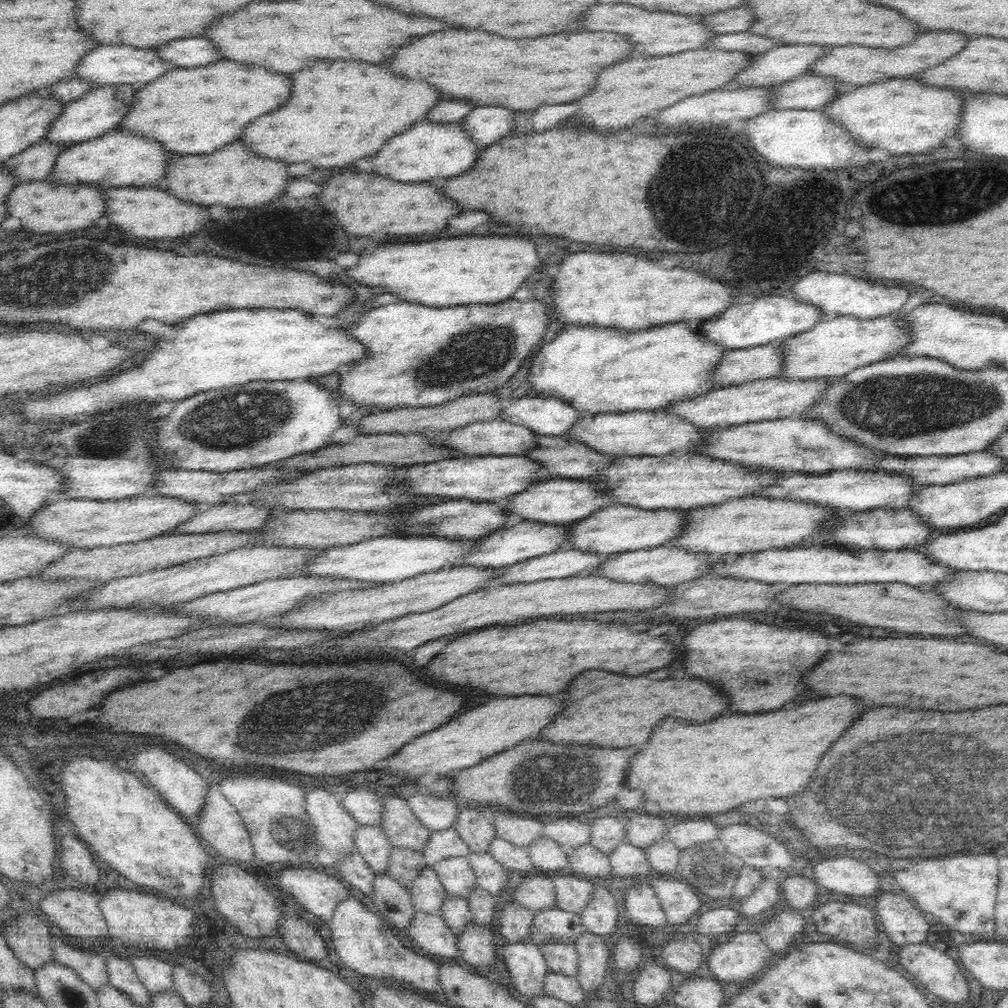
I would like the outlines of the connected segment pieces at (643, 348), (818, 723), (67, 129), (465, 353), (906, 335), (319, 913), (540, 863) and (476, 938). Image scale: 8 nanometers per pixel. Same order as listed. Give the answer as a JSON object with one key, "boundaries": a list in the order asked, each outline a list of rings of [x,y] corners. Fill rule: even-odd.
{"boundaries":[[[[670,323],[664,324],[664,326],[654,326],[654,328],[645,328],[640,330],[626,331],[622,329],[614,328],[592,328],[592,326],[572,326],[570,330],[562,332],[558,338],[547,342],[539,352],[533,356],[534,361],[532,362],[532,367],[527,376],[528,383],[530,386],[540,393],[542,397],[554,397],[558,398],[574,407],[574,409],[580,411],[582,414],[614,414],[614,413],[625,413],[634,411],[658,411],[668,404],[683,402],[686,400],[693,400],[694,398],[703,396],[704,394],[713,392],[717,390],[718,385],[712,383],[713,373],[717,366],[721,364],[724,356],[724,352],[727,352],[726,348],[714,341],[710,341],[704,337],[698,335],[697,327],[689,323]]],[[[832,696],[824,700],[806,702],[790,710],[776,710],[764,714],[732,714],[708,724],[680,724],[678,720],[662,722],[648,744],[636,754],[626,774],[626,786],[638,788],[646,794],[641,803],[649,800],[660,802],[660,815],[668,818],[692,818],[698,814],[720,814],[748,800],[788,798],[802,794],[816,772],[818,760],[830,746],[866,712],[862,700],[850,696]]],[[[129,84],[98,86],[98,88],[91,90],[86,96],[80,97],[72,104],[64,105],[62,114],[48,128],[43,140],[74,145],[114,131],[116,126],[122,122],[122,118],[130,112],[130,108],[134,104],[134,94],[136,94],[138,87],[138,85]]],[[[512,298],[508,301],[500,302],[498,304],[467,304],[451,307],[430,307],[422,306],[410,306],[408,302],[392,302],[391,304],[376,307],[376,310],[368,312],[368,314],[362,314],[362,320],[350,328],[350,332],[354,334],[356,340],[360,340],[362,344],[366,344],[364,348],[370,348],[370,358],[362,364],[356,364],[356,366],[350,366],[350,370],[346,374],[342,374],[342,384],[340,384],[340,390],[336,392],[336,396],[340,400],[348,400],[352,404],[360,404],[360,406],[378,406],[376,410],[387,411],[394,408],[422,408],[433,407],[441,405],[446,402],[457,400],[474,394],[483,394],[487,391],[494,391],[506,387],[506,383],[522,368],[522,364],[528,360],[528,356],[532,356],[538,346],[540,346],[540,340],[544,338],[544,334],[548,332],[548,324],[550,324],[550,308],[546,306],[546,303],[538,301],[538,299],[530,298],[525,301],[517,301]]],[[[895,315],[875,319],[854,316],[836,316],[823,320],[796,336],[780,341],[780,351],[785,358],[778,378],[787,380],[816,380],[816,378],[842,378],[870,364],[877,364],[900,354],[910,344],[910,331],[896,321]]],[[[320,867],[284,868],[280,888],[292,894],[306,912],[329,924],[336,905],[349,895],[349,888],[337,877],[328,876]]],[[[540,835],[538,840],[532,842],[527,848],[528,853],[530,853],[530,861],[534,866],[534,872],[551,875],[567,871],[567,854],[546,835]]],[[[473,922],[466,924],[457,936],[457,945],[460,965],[474,970],[490,966],[494,962],[494,956],[500,953],[494,948],[492,930]]]]}

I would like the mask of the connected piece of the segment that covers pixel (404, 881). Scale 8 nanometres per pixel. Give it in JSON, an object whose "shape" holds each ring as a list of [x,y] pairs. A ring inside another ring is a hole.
{"shape":[[[392,847],[388,856],[386,874],[403,887],[410,888],[424,865],[426,862],[421,852],[415,849]]]}

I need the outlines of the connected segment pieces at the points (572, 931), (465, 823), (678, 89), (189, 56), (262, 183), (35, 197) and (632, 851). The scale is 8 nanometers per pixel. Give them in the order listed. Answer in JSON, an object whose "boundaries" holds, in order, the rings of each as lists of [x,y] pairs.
{"boundaries":[[[[557,906],[546,907],[539,911],[534,913],[529,932],[529,938],[537,945],[558,939],[568,939],[573,943],[585,930],[579,914],[566,912]]],[[[472,806],[460,808],[453,824],[456,832],[468,849],[473,852],[488,852],[495,836],[492,808]]],[[[706,47],[678,52],[668,56],[638,58],[630,62],[606,68],[600,74],[596,88],[576,102],[576,122],[592,126],[596,130],[624,128],[634,120],[644,118],[656,110],[678,104],[684,98],[700,96],[710,90],[724,90],[731,87],[734,76],[752,62],[752,53],[727,51]]],[[[208,38],[176,40],[172,44],[158,46],[154,48],[154,51],[160,59],[170,63],[173,68],[196,68],[222,60],[216,46]]],[[[234,142],[208,155],[176,156],[168,164],[166,180],[166,190],[180,196],[180,200],[204,206],[218,204],[228,208],[254,208],[280,198],[292,176],[288,174],[288,164],[258,156],[244,142]]],[[[47,179],[21,183],[16,186],[8,200],[8,216],[20,218],[22,228],[35,234],[60,234],[71,230],[82,230],[92,226],[98,218],[104,216],[104,200],[106,200],[104,186],[96,183],[60,184]]],[[[627,841],[620,842],[614,847],[609,860],[614,877],[624,877],[631,882],[633,880],[648,881],[658,876],[648,864],[645,850],[636,848]]]]}

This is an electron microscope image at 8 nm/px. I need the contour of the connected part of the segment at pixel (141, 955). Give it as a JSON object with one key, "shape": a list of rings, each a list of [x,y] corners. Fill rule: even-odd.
{"shape":[[[149,951],[136,953],[136,956],[132,956],[130,961],[148,993],[156,994],[162,990],[174,990],[171,973],[173,967],[168,962],[150,955]]]}

